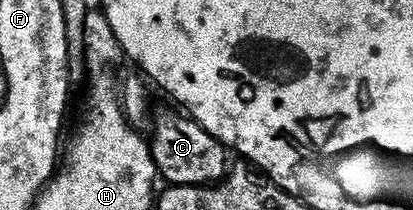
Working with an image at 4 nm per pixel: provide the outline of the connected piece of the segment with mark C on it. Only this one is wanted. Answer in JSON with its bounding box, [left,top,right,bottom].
[148,111,227,184]

